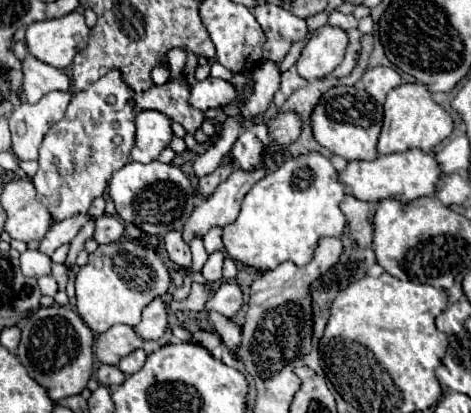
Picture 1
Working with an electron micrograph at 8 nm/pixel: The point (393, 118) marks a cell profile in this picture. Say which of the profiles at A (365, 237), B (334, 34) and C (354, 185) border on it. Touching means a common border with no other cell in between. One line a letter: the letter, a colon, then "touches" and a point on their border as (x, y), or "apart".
A: apart
B: apart
C: touches (406, 151)

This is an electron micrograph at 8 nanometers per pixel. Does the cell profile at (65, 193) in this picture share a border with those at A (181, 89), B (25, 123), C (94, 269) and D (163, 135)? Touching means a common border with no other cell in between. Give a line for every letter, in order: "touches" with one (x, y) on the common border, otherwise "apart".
A: touches (134, 103)
B: touches (52, 125)
C: apart
D: touches (134, 136)

